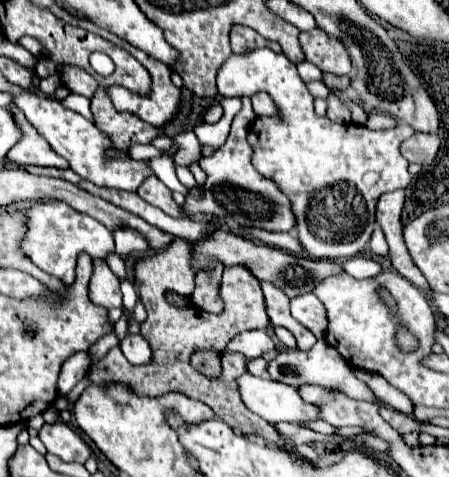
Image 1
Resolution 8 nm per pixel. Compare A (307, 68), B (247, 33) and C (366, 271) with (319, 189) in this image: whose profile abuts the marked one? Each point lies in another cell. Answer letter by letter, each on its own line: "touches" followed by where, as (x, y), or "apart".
A: touches (299, 74)
B: touches (267, 47)
C: touches (351, 257)

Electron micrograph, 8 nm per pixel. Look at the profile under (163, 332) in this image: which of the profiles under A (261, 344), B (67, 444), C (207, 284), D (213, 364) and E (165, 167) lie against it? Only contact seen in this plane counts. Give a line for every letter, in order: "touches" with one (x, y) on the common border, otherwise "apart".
A: touches (237, 335)
B: apart
C: touches (218, 296)
D: touches (201, 372)
E: apart

